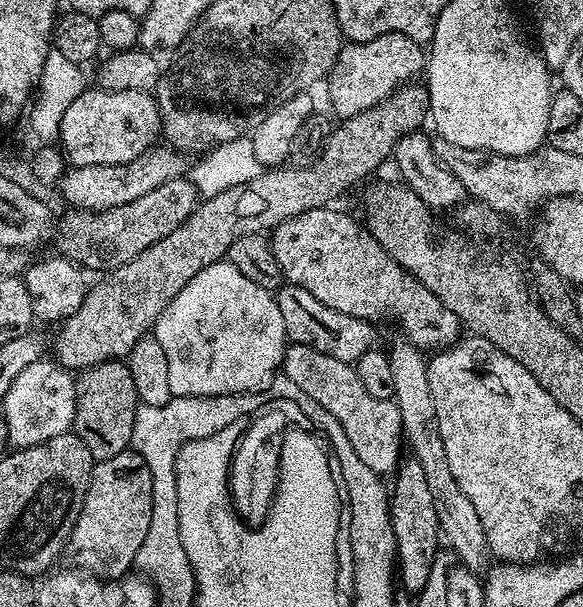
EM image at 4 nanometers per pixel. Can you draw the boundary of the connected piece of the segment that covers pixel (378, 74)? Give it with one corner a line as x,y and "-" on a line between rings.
384,34
370,42
355,42
342,45
336,64
327,75
329,82
329,102
344,120
367,108
375,108
387,100
399,87
422,73
427,65
427,54
422,43
411,40
402,34

